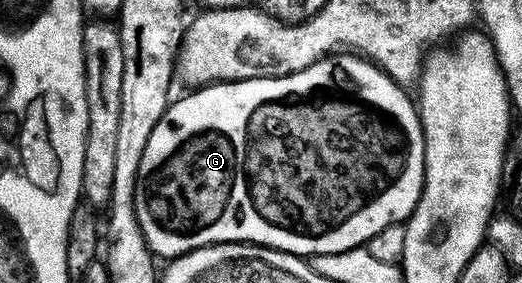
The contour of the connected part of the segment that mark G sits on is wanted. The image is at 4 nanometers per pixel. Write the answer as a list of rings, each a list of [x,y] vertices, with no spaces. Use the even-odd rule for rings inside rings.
[[[341,55],[338,61],[322,59],[294,73],[282,73],[273,77],[249,77],[239,81],[222,81],[194,88],[186,97],[172,102],[165,114],[155,123],[143,157],[139,159],[139,171],[135,183],[135,215],[143,231],[143,239],[158,258],[172,259],[189,253],[203,245],[223,241],[252,241],[269,249],[281,249],[284,253],[296,253],[308,259],[319,253],[342,253],[364,246],[383,227],[400,225],[408,221],[415,211],[425,186],[425,133],[421,130],[421,114],[418,106],[404,93],[402,86],[392,80],[380,65],[361,55]]]

